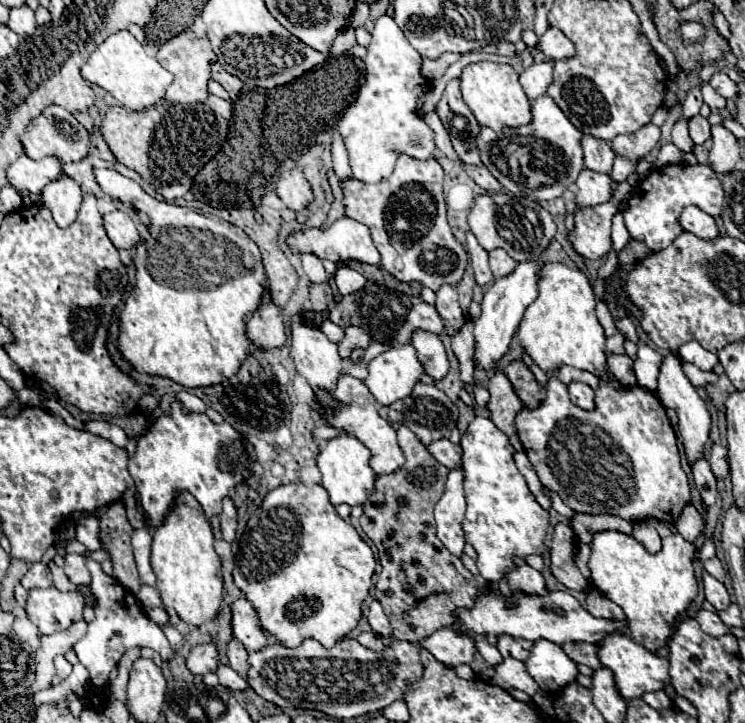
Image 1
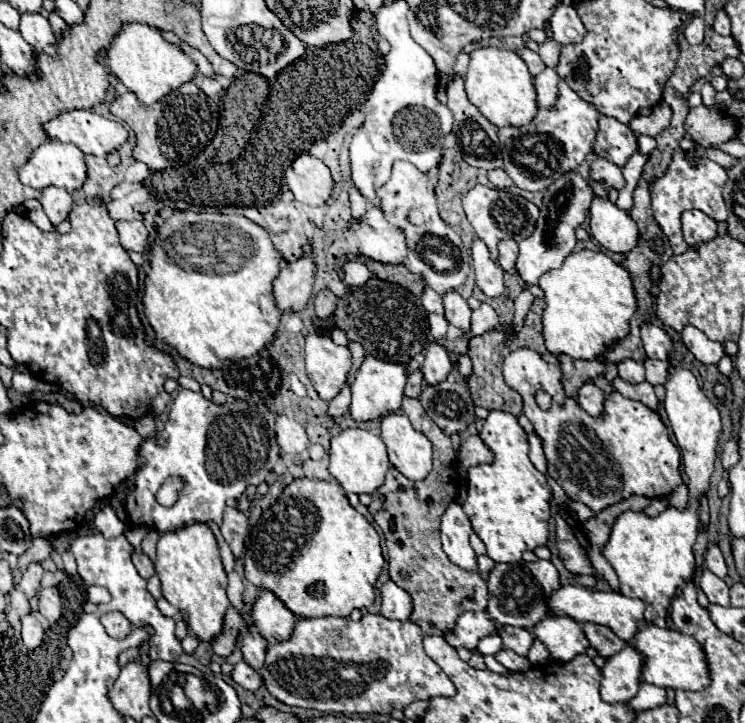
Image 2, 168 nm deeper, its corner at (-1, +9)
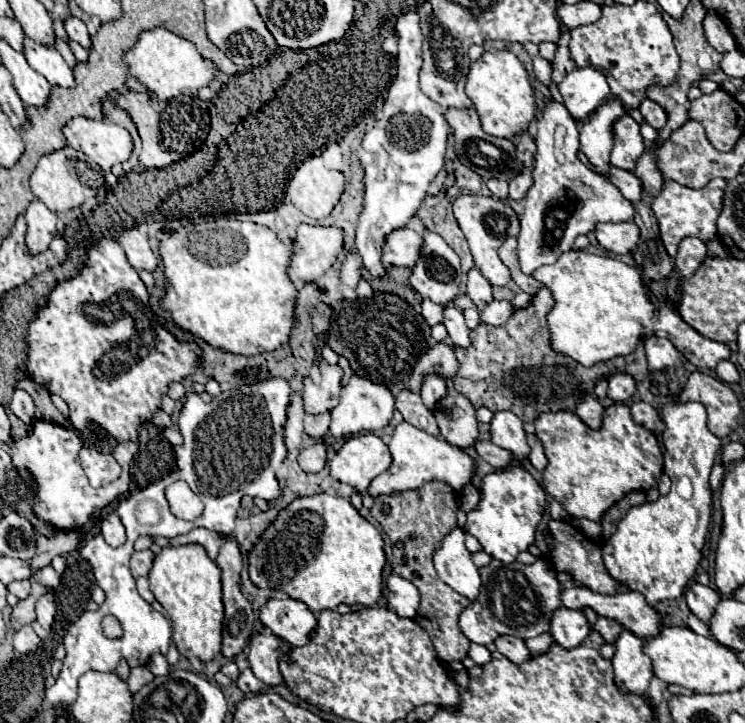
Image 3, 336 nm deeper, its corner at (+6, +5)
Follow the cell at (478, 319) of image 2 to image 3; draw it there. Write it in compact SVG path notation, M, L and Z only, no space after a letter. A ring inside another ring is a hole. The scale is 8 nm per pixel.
M493 299L487 305L487 309L481 313L481 321L489 323L489 325L503 325L515 311L517 311L517 307L511 301Z

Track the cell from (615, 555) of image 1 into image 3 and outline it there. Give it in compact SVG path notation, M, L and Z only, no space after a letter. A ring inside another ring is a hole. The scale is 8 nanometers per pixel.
M667 401L663 407L665 473L671 477L671 491L653 503L643 503L619 521L615 535L603 545L607 571L633 591L647 597L649 605L683 595L689 579L701 561L701 549L711 523L709 473L721 449L721 439L707 427L707 413L701 403Z

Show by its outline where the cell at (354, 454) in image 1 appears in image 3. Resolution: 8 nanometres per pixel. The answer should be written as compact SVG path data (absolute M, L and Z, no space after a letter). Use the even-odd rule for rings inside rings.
M367 433L351 437L329 461L331 475L359 491L365 491L371 479L381 475L393 463L389 447L381 437Z

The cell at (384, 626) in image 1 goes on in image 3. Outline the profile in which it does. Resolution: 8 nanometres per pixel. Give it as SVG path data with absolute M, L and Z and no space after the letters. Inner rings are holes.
M391 575L387 579L387 589L389 589L389 609L393 609L399 617L415 617L417 615L417 609L419 609L419 591L417 587L399 577L399 575Z

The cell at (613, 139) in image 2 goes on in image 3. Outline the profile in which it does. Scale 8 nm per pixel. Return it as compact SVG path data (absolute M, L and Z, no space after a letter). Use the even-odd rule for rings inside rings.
M631 115L621 117L615 123L615 145L611 151L611 165L627 171L635 171L637 159L645 151L645 141L641 137L639 125Z

